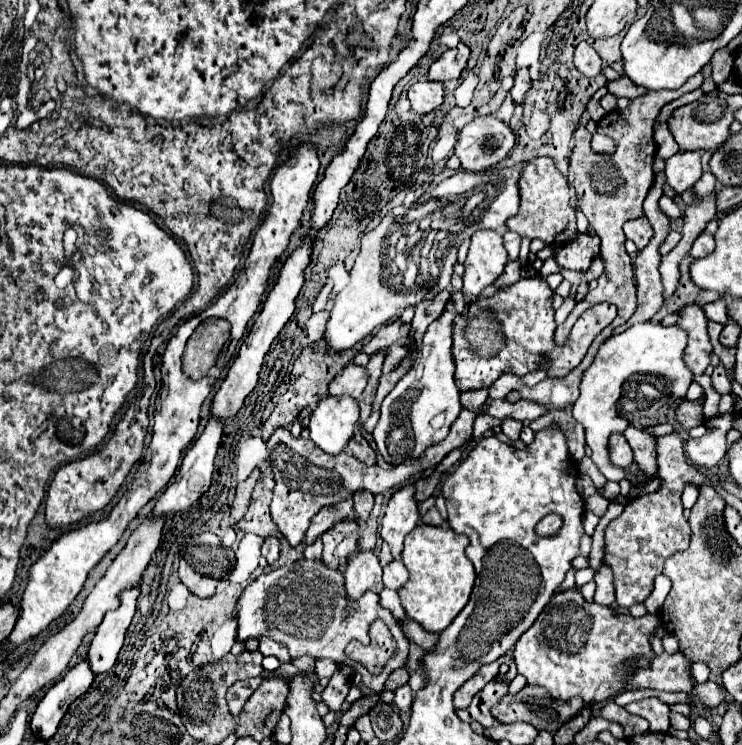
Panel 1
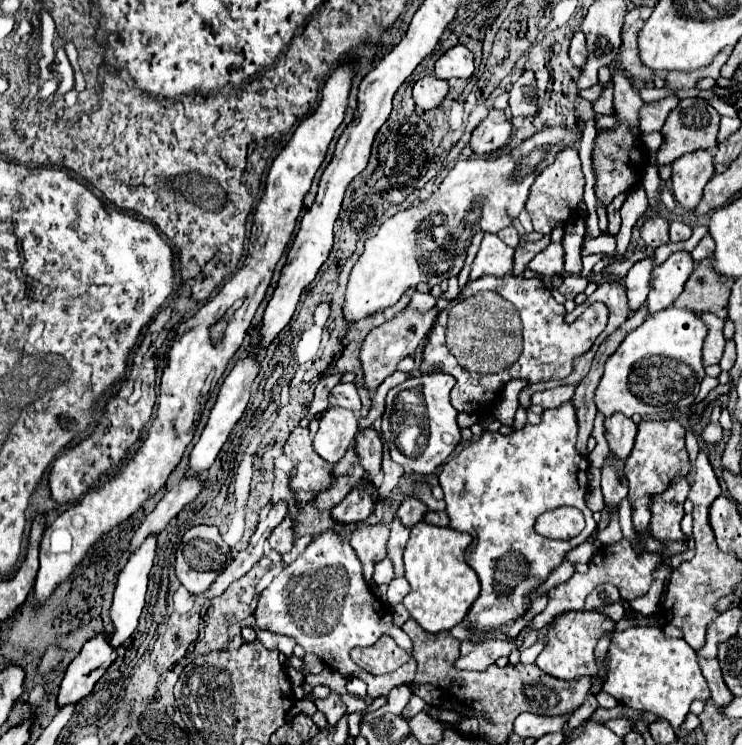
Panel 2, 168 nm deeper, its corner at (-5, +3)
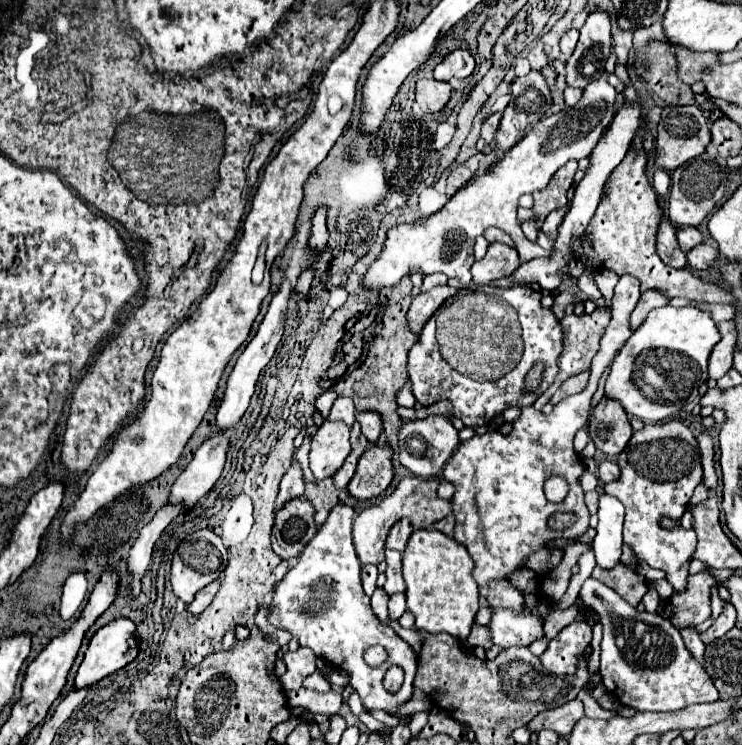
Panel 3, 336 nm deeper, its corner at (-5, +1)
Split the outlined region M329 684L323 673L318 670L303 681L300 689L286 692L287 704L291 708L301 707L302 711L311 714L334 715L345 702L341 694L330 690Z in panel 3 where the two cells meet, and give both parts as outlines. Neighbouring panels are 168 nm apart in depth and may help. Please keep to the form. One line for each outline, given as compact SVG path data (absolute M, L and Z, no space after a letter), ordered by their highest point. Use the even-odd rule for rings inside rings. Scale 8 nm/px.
M317 671L315 673L312 673L312 675L309 675L303 681L303 686L306 687L306 689L314 689L316 691L320 692L327 692L330 690L330 682L325 679L323 673L321 671Z
M304 686L297 690L287 691L286 696L287 704L291 708L301 707L302 711L311 714L323 713L327 716L337 713L345 703L342 695L335 693L335 691L320 692L314 689L306 689Z

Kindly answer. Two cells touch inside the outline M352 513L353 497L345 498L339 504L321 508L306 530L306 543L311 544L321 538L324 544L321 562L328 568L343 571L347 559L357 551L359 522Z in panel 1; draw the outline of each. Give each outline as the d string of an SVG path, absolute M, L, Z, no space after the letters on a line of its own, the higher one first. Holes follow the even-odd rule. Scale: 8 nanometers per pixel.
M348 497L333 506L321 508L317 514L312 517L310 527L306 530L306 543L314 543L321 538L321 534L330 530L333 525L339 521L347 520L353 513L353 497Z
M355 517L339 521L330 530L321 534L324 544L321 562L328 568L343 571L347 566L347 559L356 551L359 539L359 526Z

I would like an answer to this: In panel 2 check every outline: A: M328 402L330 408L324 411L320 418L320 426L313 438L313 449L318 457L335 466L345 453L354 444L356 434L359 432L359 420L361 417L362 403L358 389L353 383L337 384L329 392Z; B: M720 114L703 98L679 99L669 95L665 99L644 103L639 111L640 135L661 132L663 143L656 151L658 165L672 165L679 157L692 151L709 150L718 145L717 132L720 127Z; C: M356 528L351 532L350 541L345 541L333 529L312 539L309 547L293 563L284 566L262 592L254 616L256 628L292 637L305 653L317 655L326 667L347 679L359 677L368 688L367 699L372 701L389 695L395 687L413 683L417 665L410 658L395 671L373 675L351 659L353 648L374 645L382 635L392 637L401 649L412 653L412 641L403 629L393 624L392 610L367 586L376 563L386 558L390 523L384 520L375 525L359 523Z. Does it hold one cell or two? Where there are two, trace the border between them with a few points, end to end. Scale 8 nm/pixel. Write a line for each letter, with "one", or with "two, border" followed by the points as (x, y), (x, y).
A: two, border (330, 407), (343, 406), (360, 413)
B: two, border (681, 100), (668, 113), (660, 130)
C: two, border (350, 541), (349, 543), (362, 565), (361, 574), (366, 582)

